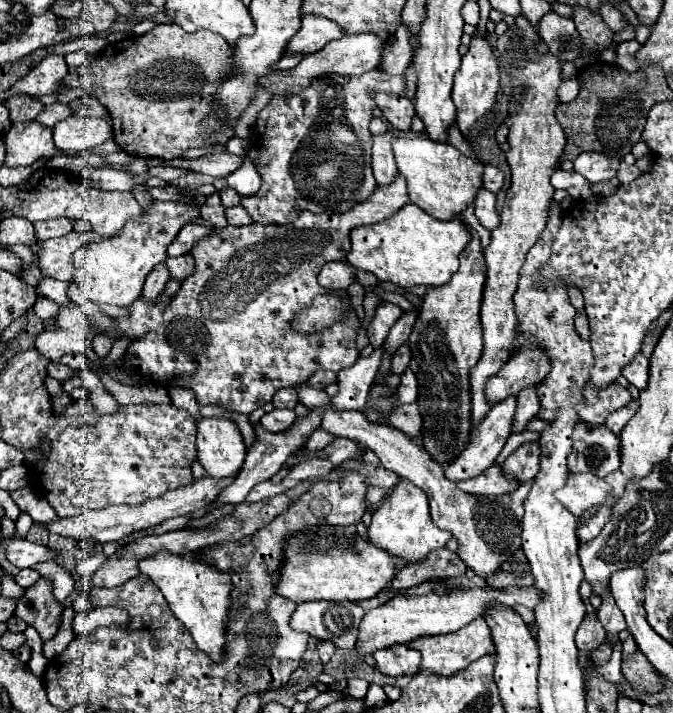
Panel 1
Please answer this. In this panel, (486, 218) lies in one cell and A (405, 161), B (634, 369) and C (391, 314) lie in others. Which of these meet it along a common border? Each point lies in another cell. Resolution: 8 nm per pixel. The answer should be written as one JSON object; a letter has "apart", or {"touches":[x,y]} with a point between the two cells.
{"A":{"touches":[476,195]},"B":"apart","C":"apart"}

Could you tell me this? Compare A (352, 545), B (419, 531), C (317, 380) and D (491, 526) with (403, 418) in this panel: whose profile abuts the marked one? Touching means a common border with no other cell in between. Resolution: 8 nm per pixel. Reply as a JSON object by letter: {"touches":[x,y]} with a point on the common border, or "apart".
{"A":"apart","B":"apart","C":"apart","D":{"touches":[403,432]}}

